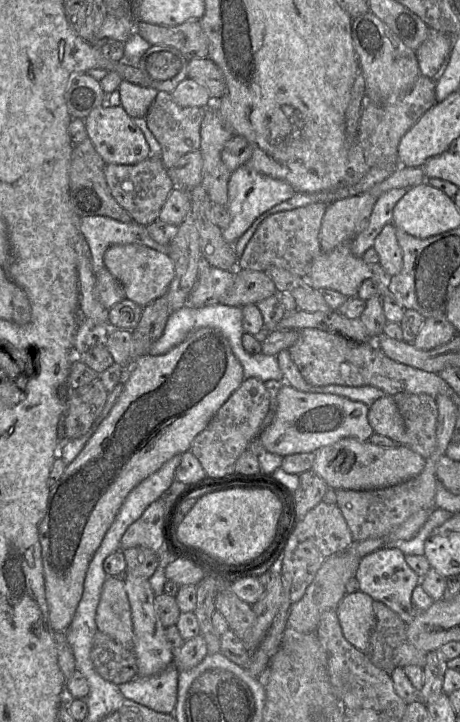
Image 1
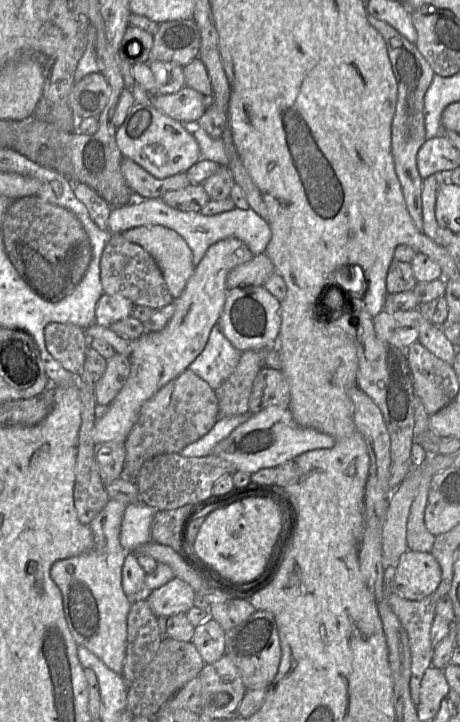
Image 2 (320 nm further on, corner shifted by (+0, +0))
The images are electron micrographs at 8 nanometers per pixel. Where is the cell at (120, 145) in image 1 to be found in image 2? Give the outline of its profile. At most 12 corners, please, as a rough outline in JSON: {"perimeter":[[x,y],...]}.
{"perimeter":[[150,103],[131,107],[115,139],[158,179],[201,160],[195,137]]}

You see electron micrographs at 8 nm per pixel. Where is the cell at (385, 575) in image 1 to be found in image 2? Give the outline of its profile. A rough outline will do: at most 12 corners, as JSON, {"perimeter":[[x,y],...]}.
{"perimeter":[[407,550],[392,591],[407,600],[431,595],[441,568],[430,552]]}

